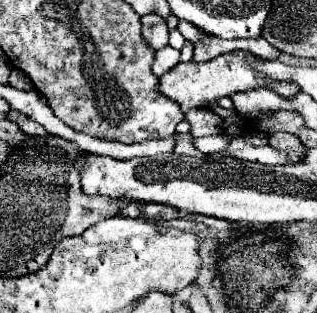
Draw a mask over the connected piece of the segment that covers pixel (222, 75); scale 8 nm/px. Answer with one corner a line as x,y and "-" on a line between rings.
231,51
231,53
223,53
223,55
219,55
219,57
215,57
213,61
207,61
207,63
195,63
195,61
189,61
187,65
179,63
171,71
167,71
165,75
159,77
157,91
161,95
165,95
167,99
179,103
183,113
191,111
199,105
209,105
209,107
213,107
213,111
217,115
222,119
226,119
230,117
231,111
218,105
221,97
229,97
229,95
239,93
239,91
251,91
251,89
257,89
257,87
265,87
267,81
271,81
271,77
259,75
257,71
253,71
249,67
251,59
253,59
251,53

